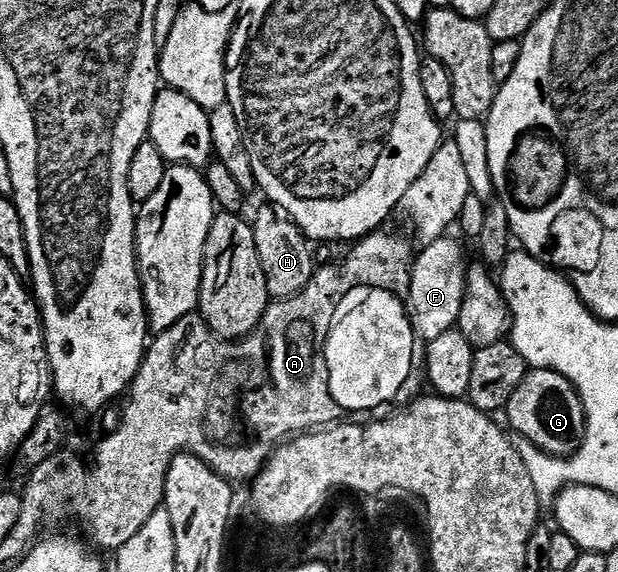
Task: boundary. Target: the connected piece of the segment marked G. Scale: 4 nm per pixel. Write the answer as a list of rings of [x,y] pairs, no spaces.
[[[530,369],[519,384],[519,388],[511,392],[511,400],[505,405],[503,414],[504,417],[509,417],[508,429],[514,435],[522,434],[531,445],[538,446],[536,449],[540,453],[564,460],[579,449],[581,442],[585,439],[585,409],[577,408],[580,402],[581,397],[577,395],[575,387],[559,372]]]

